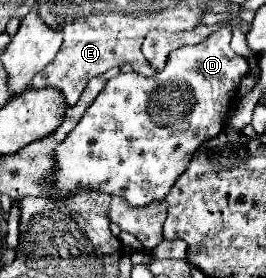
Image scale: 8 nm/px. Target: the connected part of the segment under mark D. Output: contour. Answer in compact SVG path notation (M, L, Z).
M221 21L219 29L205 41L173 51L165 63L165 69L153 77L119 73L117 77L109 79L107 87L97 95L77 127L67 135L63 143L57 145L57 181L71 193L77 189L115 193L119 197L125 197L133 207L163 201L177 177L187 169L193 151L225 127L229 107L237 97L239 81L249 73L249 59L237 55L229 47L229 41L231 27L227 21Z

